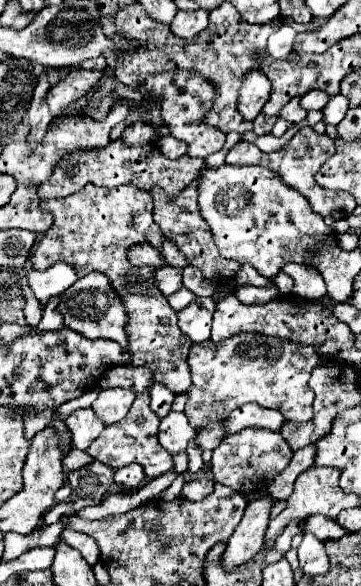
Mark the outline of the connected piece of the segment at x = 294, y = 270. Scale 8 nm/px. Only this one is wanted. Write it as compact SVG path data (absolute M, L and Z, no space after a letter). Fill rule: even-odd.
M287 263L283 271L295 281L293 293L301 295L303 299L321 299L327 295L325 281L315 267L305 267L299 263Z

